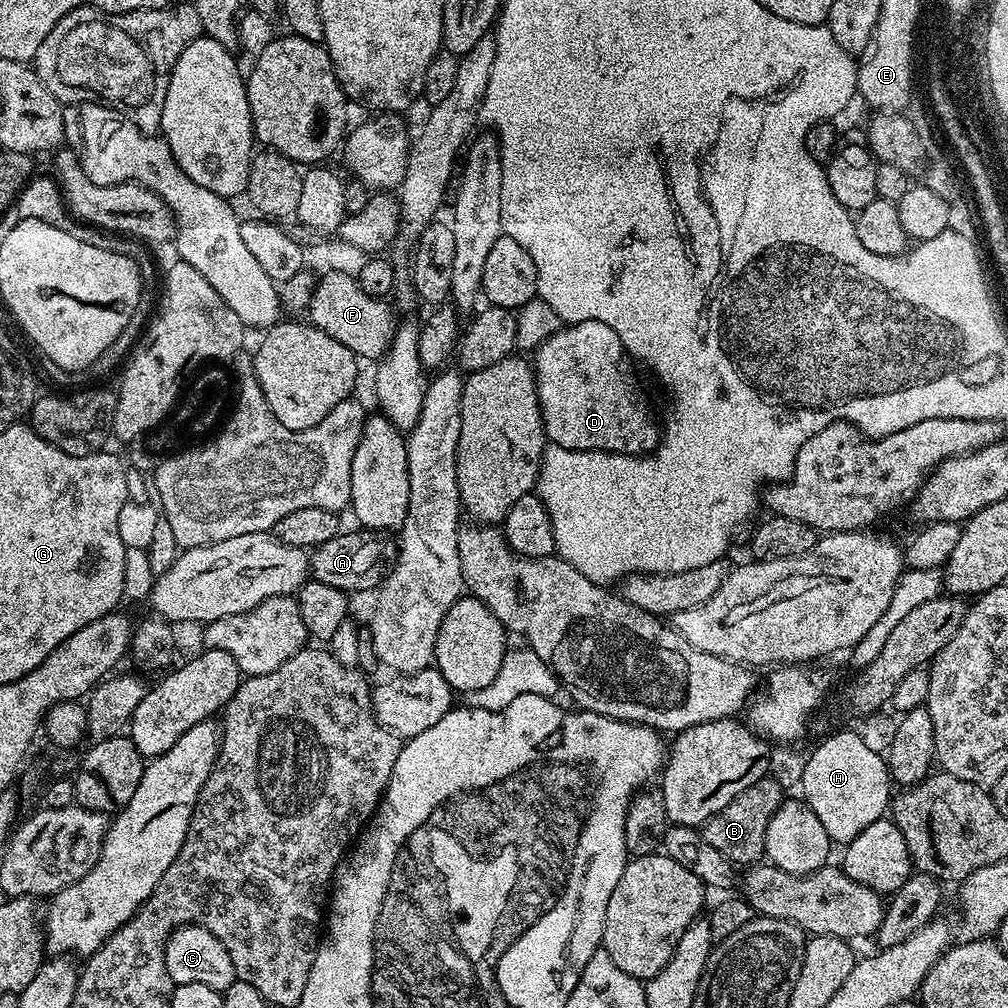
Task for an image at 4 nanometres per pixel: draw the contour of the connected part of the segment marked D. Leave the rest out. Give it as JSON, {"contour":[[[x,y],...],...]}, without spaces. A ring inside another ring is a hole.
{"contour":[[[578,322],[577,324],[561,326],[554,334],[550,334],[550,338],[546,338],[546,342],[542,342],[534,349],[535,356],[536,393],[540,399],[540,413],[544,423],[544,434],[555,447],[569,448],[579,452],[617,452],[627,456],[643,456],[656,449],[662,435],[661,425],[657,421],[656,424],[652,421],[652,416],[648,413],[648,404],[644,401],[643,394],[640,393],[639,382],[636,381],[636,372],[632,369],[634,367],[633,361],[628,353],[625,352],[618,334],[614,334],[614,330],[610,330],[610,326],[606,326],[606,322]]]}

